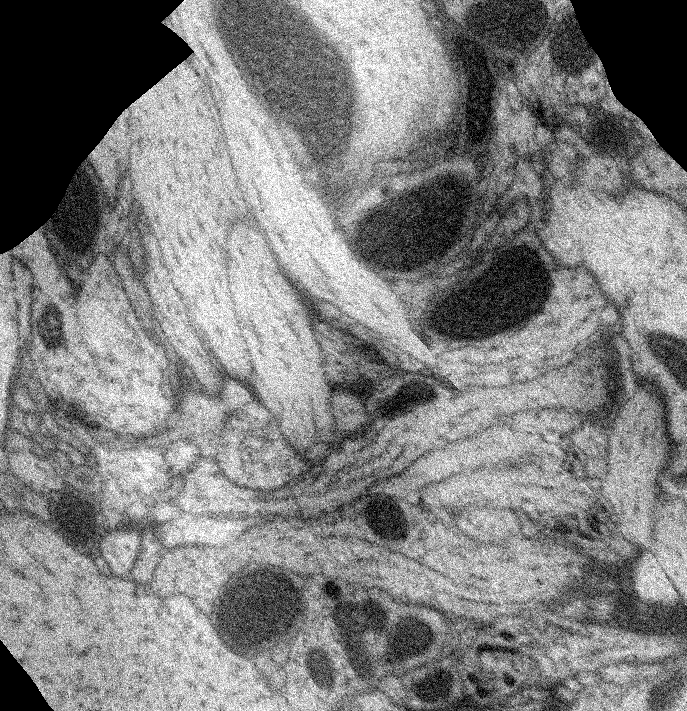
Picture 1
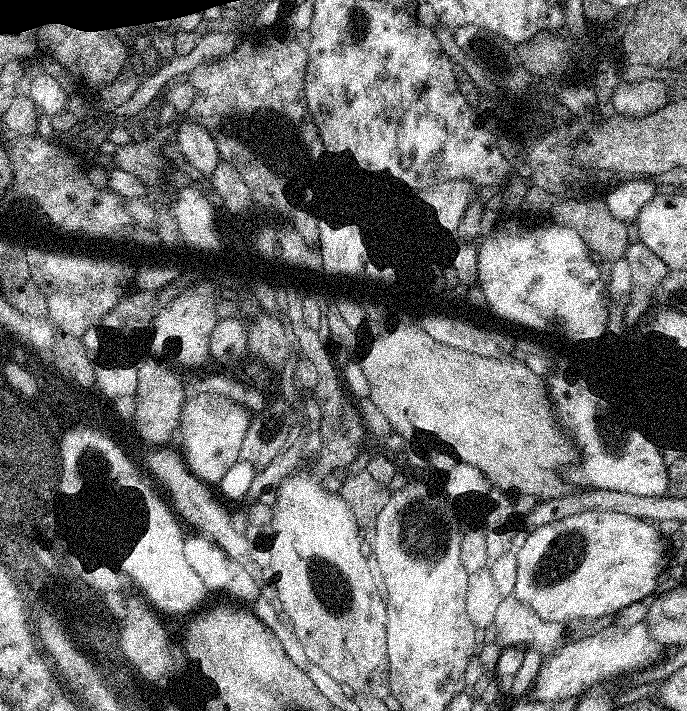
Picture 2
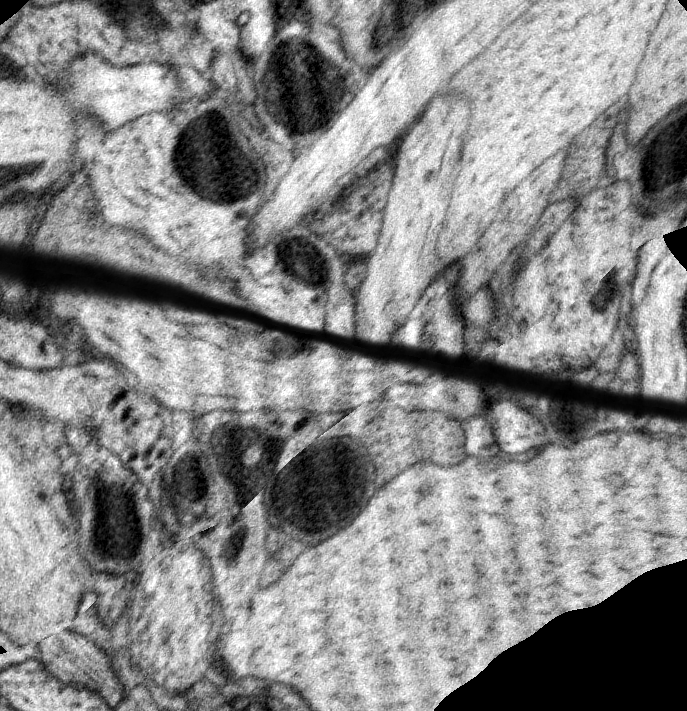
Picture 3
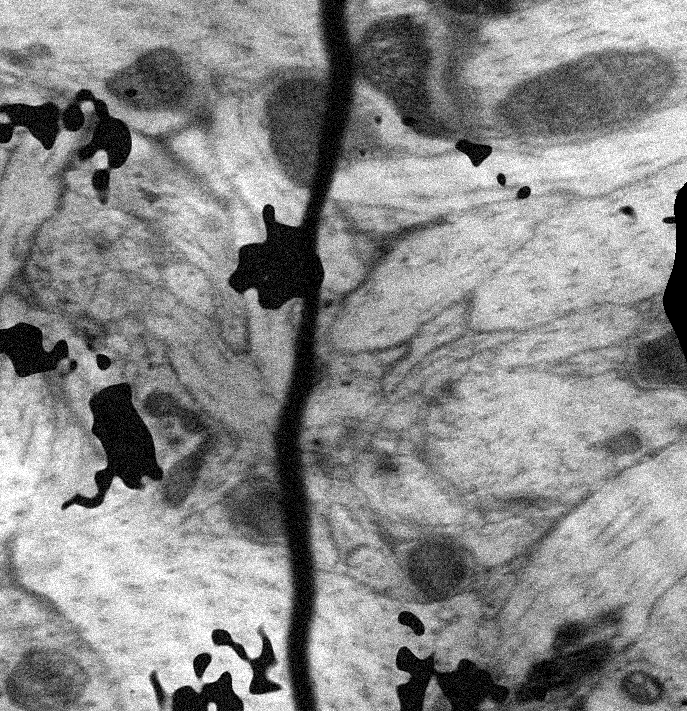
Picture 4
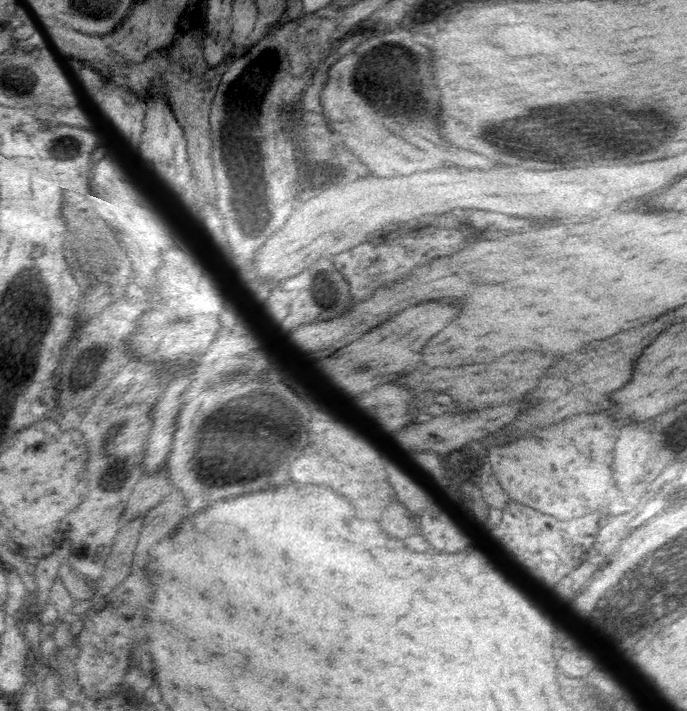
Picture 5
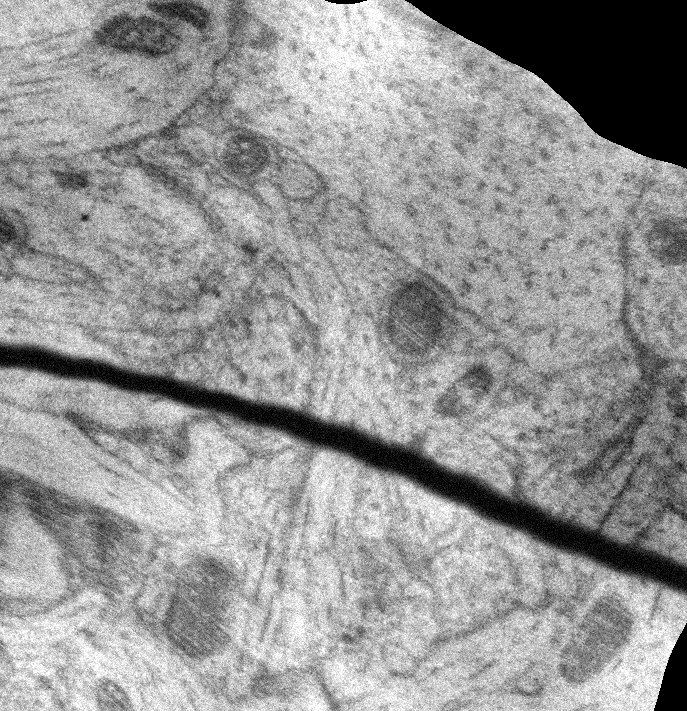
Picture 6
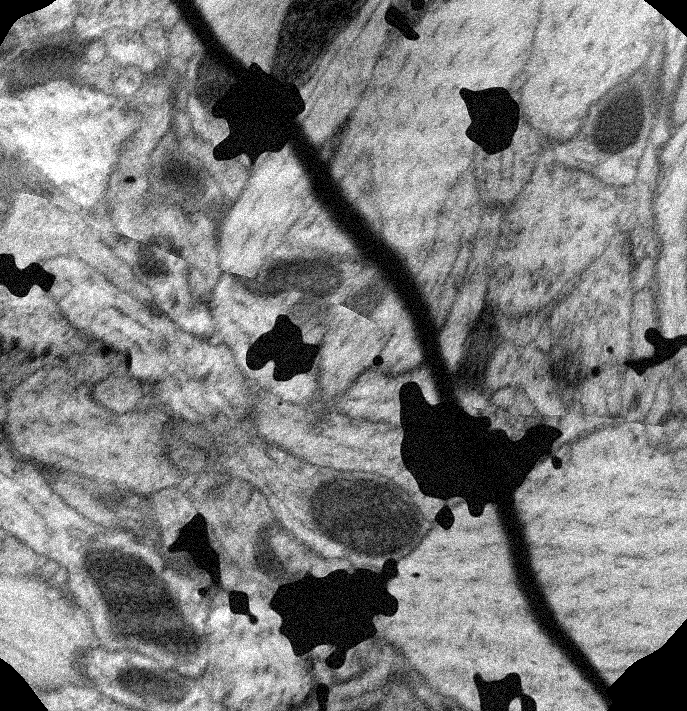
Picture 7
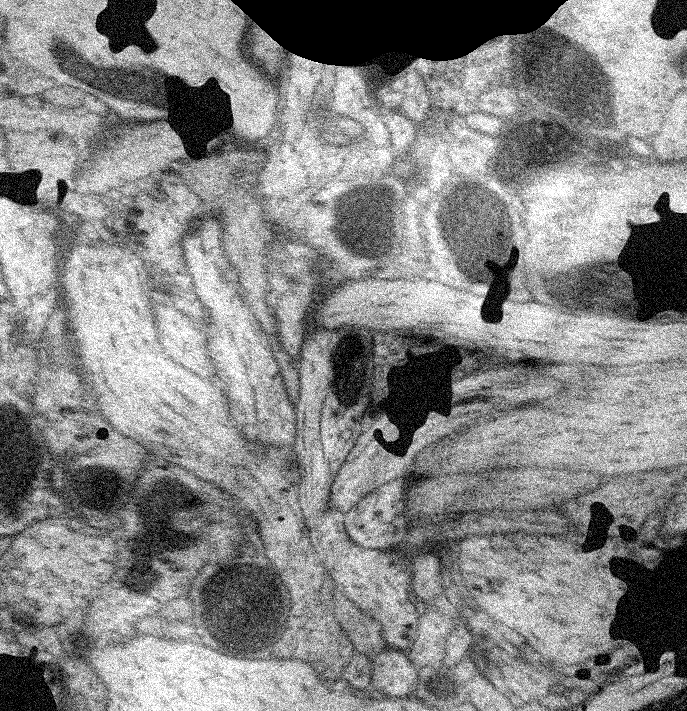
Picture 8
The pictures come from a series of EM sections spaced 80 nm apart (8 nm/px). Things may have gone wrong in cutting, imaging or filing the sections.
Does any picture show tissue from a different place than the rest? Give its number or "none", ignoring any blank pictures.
2

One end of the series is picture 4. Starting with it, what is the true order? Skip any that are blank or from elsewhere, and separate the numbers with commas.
4, 6, 1, 3, 8, 7, 5

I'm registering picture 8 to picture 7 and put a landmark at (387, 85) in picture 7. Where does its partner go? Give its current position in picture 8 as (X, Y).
(627, 380)

